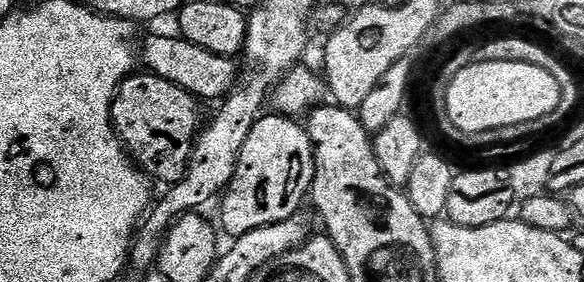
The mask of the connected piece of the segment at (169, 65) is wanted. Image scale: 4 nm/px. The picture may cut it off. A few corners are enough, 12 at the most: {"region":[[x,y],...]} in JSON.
{"region":[[179,36],[144,41],[147,72],[207,103],[233,92],[236,61]]}

